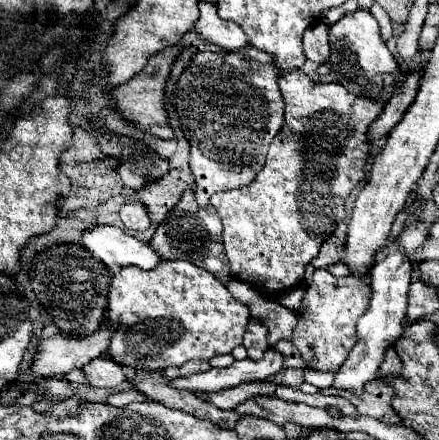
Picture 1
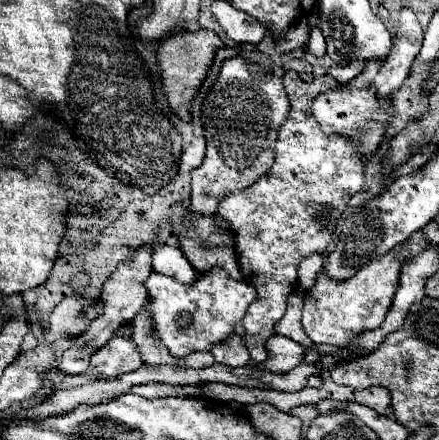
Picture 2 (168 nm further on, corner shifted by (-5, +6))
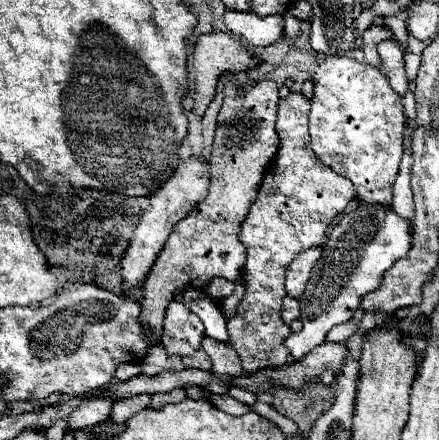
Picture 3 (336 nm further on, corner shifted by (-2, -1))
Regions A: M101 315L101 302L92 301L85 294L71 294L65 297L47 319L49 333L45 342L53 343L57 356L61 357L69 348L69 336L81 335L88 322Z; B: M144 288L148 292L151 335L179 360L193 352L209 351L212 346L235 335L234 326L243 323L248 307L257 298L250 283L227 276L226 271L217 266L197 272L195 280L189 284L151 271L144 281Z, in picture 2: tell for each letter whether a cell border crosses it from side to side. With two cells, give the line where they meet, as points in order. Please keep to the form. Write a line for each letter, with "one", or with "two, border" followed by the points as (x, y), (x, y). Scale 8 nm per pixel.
A: one
B: one

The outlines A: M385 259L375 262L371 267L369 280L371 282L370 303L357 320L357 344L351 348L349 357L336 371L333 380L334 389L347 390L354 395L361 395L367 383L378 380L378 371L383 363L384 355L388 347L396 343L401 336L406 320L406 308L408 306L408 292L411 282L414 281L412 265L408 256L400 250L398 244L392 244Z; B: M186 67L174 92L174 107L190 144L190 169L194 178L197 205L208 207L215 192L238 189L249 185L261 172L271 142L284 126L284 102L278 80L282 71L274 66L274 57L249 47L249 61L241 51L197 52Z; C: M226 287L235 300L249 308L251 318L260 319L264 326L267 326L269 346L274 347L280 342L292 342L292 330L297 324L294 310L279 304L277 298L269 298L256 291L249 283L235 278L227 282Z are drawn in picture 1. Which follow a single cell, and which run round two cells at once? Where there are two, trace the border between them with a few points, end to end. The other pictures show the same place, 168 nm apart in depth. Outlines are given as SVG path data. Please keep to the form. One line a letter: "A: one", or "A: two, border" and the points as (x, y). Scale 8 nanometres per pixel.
A: one
B: one
C: one

